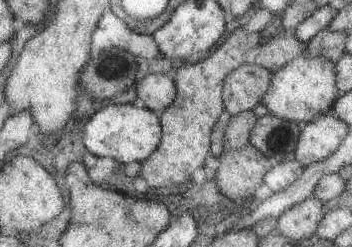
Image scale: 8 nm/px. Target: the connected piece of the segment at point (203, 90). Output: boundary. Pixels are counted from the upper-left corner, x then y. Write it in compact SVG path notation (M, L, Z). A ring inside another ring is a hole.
M244 28L232 31L224 42L220 42L214 52L195 64L182 63L182 67L175 70L173 82L175 97L161 113L159 124L161 128L160 142L153 154L139 163L137 176L148 188L176 186L187 183L198 168L203 167L203 160L209 154L209 136L218 115L224 107L221 101L222 81L238 65L244 64L244 54L261 44L260 32L250 33Z

